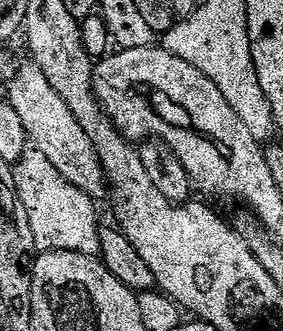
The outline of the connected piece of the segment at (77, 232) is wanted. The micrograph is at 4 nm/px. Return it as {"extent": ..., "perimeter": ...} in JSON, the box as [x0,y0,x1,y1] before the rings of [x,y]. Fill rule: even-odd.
{"extent":[16,148,100,255],"perimeter":[[[27,148],[16,167],[16,193],[31,227],[37,252],[77,251],[83,255],[100,255],[98,215],[95,200],[65,178],[44,151]],[[44,163],[44,175],[36,175]]]}

